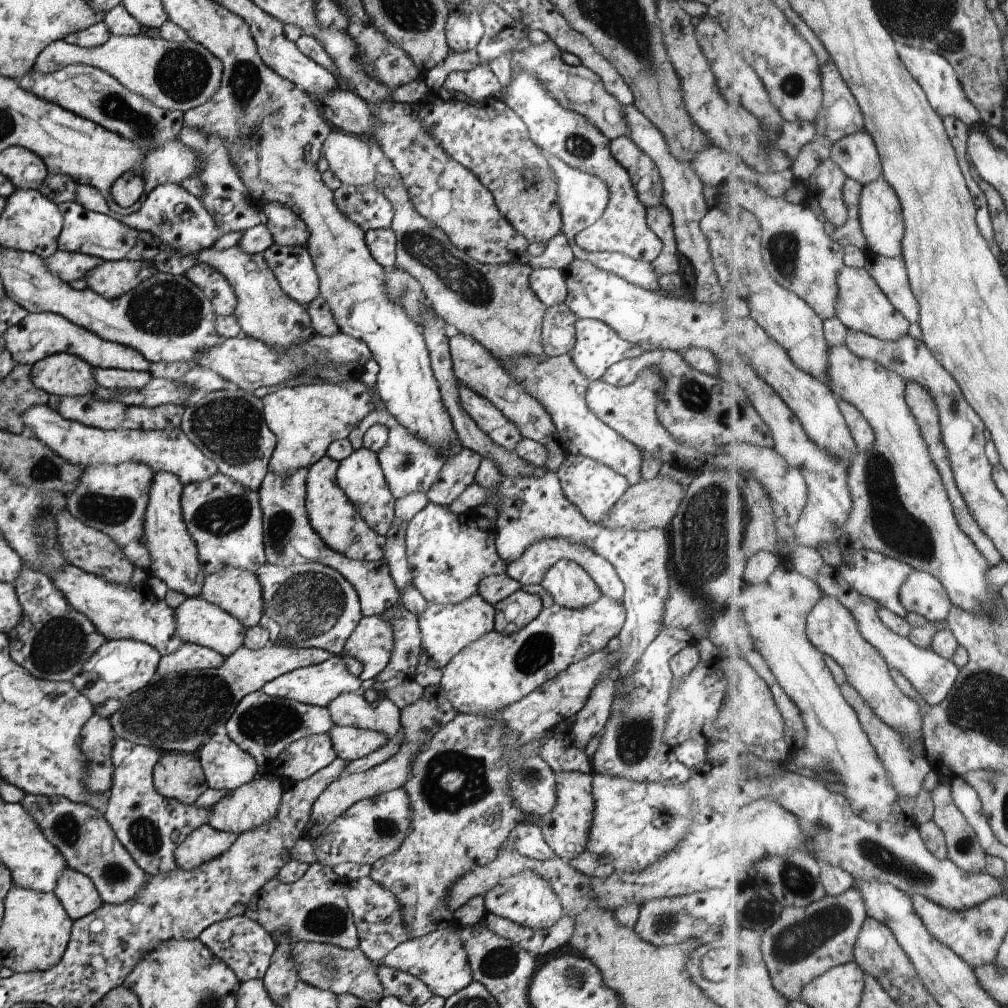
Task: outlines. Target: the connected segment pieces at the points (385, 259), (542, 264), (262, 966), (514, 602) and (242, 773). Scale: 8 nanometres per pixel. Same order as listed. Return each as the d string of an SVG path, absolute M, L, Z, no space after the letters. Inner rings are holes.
M391 227L366 231L365 243L368 245L374 260L383 268L396 267L397 238Z
M560 232L547 242L547 246L541 254L530 256L528 264L533 269L553 268L562 272L574 258L569 240Z
M245 914L211 924L200 933L199 939L214 953L214 956L234 971L242 983L250 979L264 978L276 947L271 934L258 921Z
M523 588L493 604L493 607L494 629L503 635L512 635L522 630L543 609L540 597L535 593L524 591Z
M224 729L207 738L196 755L210 788L231 791L262 774L252 756L238 748Z

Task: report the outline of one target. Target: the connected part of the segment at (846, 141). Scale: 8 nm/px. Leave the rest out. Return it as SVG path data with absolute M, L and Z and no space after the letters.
M866 130L840 140L840 142L833 148L833 157L848 173L849 177L861 180L865 185L886 178L885 161L876 137Z

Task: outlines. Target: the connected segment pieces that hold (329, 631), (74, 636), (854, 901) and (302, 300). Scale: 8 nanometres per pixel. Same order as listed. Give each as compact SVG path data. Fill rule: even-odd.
M266 562L254 574L262 589L264 612L259 625L269 632L267 646L322 649L343 655L346 639L363 617L358 593L344 576L336 569L317 562L291 567Z
M23 564L13 585L22 607L22 616L8 633L12 660L39 679L71 681L82 672L85 662L106 639L95 630L93 622L68 604L62 592L43 572Z
M854 885L843 895L828 894L823 899L813 902L807 907L789 906L785 908L780 920L764 933L763 949L773 974L776 988L792 1002L803 998L806 986L817 978L824 976L833 968L856 960L857 944L864 925L871 917L866 895L862 887Z
M274 243L263 252L263 257L282 290L292 300L306 306L320 296L319 276L306 247Z

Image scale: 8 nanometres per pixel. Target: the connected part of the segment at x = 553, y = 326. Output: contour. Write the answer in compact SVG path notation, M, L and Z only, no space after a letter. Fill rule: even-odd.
M566 303L547 307L543 314L541 343L544 355L568 355L576 342L577 316Z

